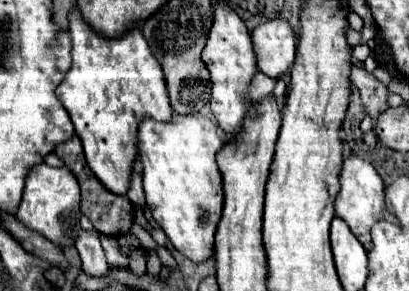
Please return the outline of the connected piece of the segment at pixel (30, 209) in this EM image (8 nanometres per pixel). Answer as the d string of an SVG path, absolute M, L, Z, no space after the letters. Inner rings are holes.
M38 164L28 172L24 196L18 208L16 218L28 228L40 232L44 238L50 238L60 248L74 246L74 238L82 232L80 226L80 186L74 174L64 168L52 168L48 164Z

